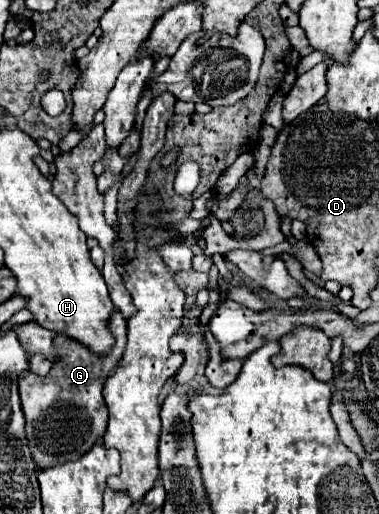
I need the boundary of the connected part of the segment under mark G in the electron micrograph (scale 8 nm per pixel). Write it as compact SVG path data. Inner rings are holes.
M120 311L112 313L108 325L116 337L116 345L112 347L110 355L98 357L74 339L56 335L56 361L52 363L54 367L50 373L40 377L24 371L24 375L18 379L20 403L26 419L26 439L38 469L48 469L68 459L80 459L80 455L88 453L92 445L100 443L104 437L104 427L108 425L108 407L102 399L102 387L126 347L126 321Z

